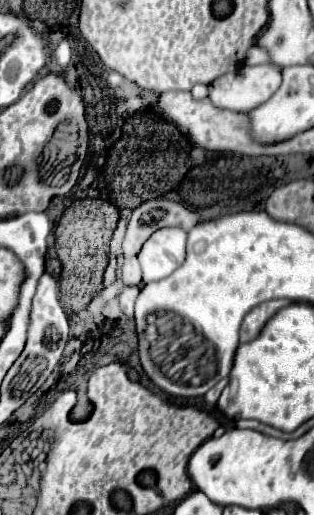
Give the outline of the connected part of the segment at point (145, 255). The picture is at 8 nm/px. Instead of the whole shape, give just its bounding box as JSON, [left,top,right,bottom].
[139,227,187,283]

